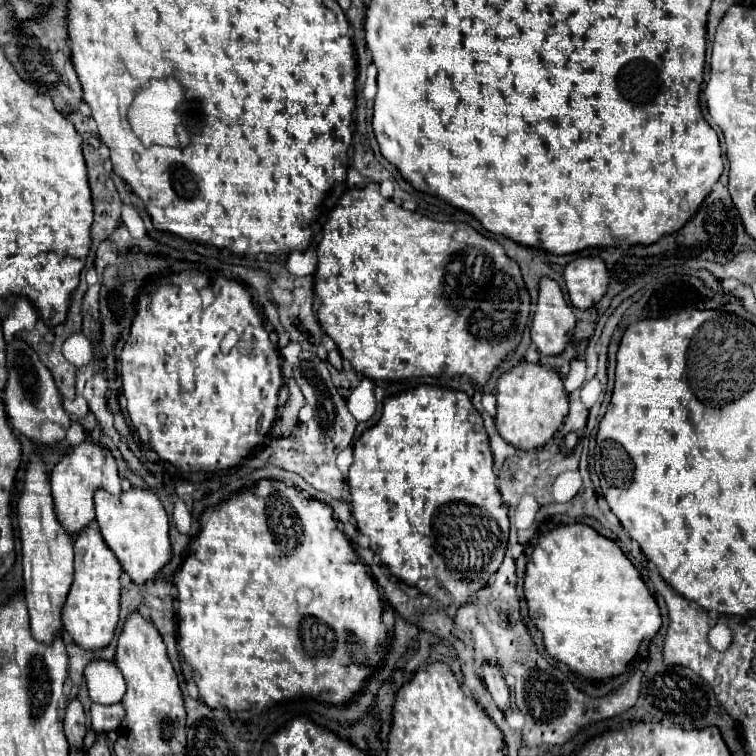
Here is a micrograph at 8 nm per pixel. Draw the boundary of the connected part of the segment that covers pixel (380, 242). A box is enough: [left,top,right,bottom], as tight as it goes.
[314,182,530,384]

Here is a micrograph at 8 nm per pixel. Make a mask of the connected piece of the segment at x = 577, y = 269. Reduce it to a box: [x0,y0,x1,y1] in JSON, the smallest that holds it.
[564,258,608,308]

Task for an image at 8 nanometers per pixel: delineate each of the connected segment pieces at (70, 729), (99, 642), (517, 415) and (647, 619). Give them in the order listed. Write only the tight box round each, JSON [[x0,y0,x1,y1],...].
[[64,698,86,748],[62,522,122,648],[494,360,568,450],[524,524,662,680]]

